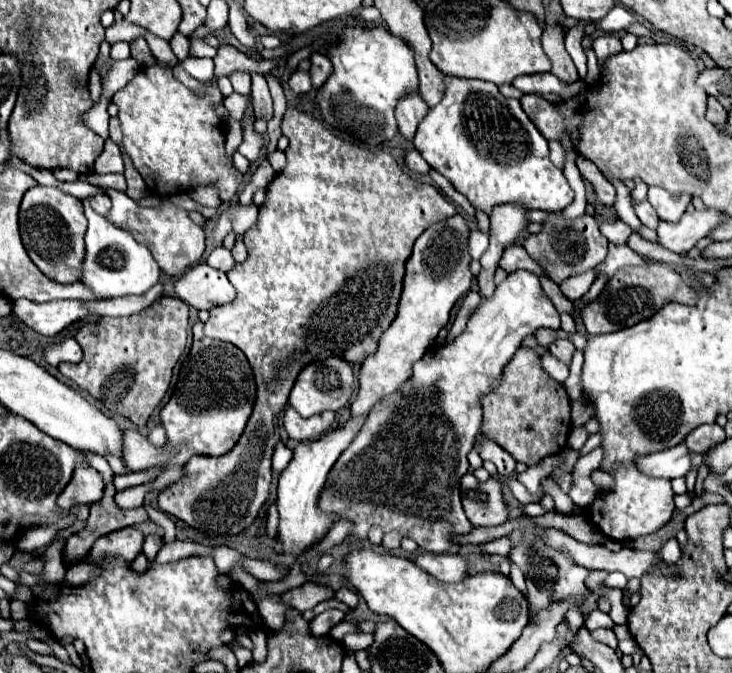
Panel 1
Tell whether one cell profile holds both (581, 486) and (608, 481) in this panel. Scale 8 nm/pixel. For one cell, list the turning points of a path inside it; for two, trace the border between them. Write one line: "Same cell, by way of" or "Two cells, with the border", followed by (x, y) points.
Two cells, with the border (599, 469), (592, 472), (591, 479), (593, 483), (597, 485), (597, 488), (599, 488), (600, 490)

